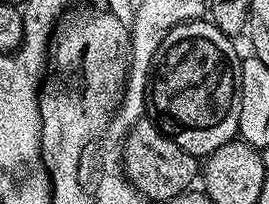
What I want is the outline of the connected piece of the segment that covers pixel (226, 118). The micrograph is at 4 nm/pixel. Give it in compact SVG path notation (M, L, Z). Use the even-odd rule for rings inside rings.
M201 18L198 20L188 20L185 24L176 24L166 34L166 38L162 38L160 48L156 51L156 59L152 65L150 73L150 83L146 93L146 108L150 113L151 119L157 128L164 135L169 136L178 146L182 146L182 150L186 150L191 156L197 158L206 158L214 150L218 150L218 146L226 146L226 142L237 139L240 127L238 126L238 110L242 110L242 78L240 77L240 61L241 53L236 53L233 37L227 36L222 30L218 30L218 26L212 23L211 19Z

